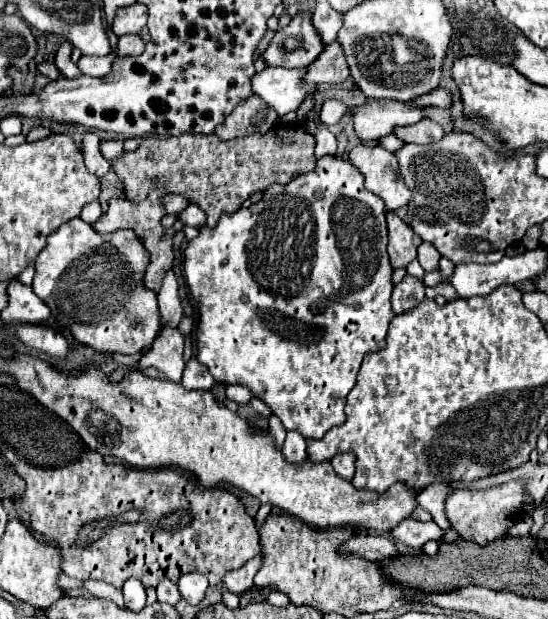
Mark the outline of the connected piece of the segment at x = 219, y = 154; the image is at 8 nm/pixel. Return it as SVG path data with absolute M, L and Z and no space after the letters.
M274 126L266 134L252 134L246 138L230 140L230 142L220 142L218 136L214 134L180 134L180 136L170 136L170 138L142 138L138 150L134 152L124 152L120 158L110 160L110 168L116 172L116 176L122 180L126 194L130 198L146 198L146 190L150 190L150 182L154 178L162 178L174 194L184 196L190 204L198 204L200 210L206 214L206 228L214 228L218 224L218 218L222 212L236 212L240 204L254 192L266 190L270 184L286 184L292 176L310 172L316 166L316 156L314 156L314 136L306 134L302 126Z

